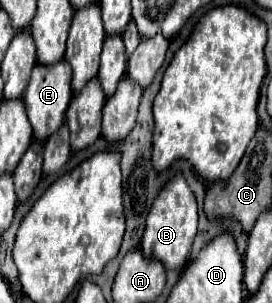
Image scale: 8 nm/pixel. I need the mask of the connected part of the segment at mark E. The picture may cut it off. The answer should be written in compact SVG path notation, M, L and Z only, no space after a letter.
M59 61L53 65L35 65L35 71L31 73L31 81L27 85L27 91L23 95L25 107L27 107L27 115L29 121L33 125L33 135L39 141L45 141L51 133L55 133L63 121L65 121L65 111L69 107L69 101L73 97L73 89L71 89L71 67L67 61Z

